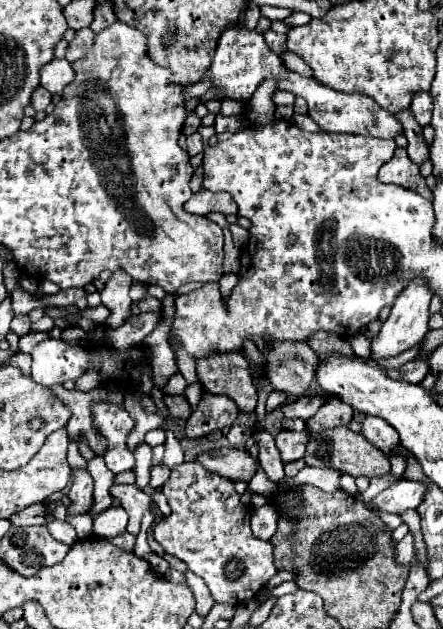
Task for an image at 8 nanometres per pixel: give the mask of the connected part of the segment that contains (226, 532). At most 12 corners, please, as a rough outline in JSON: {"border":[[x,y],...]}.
{"border":[[172,470],[154,538],[216,602],[252,600],[276,574],[230,478]]}

